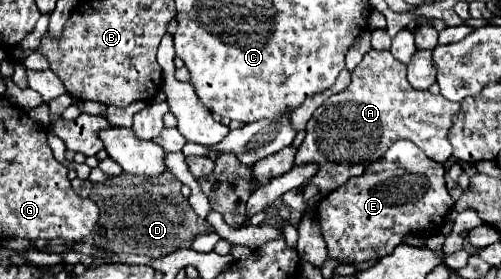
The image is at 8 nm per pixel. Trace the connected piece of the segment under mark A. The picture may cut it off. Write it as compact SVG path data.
M372 49L352 71L352 83L342 93L328 97L314 111L306 127L306 137L296 151L294 165L316 163L318 173L310 179L310 185L316 185L318 195L326 197L350 177L362 175L368 163L382 157L382 153L400 139L412 141L430 159L444 163L452 157L448 129L458 109L460 103L414 89L406 79L406 65L394 61L390 51Z

